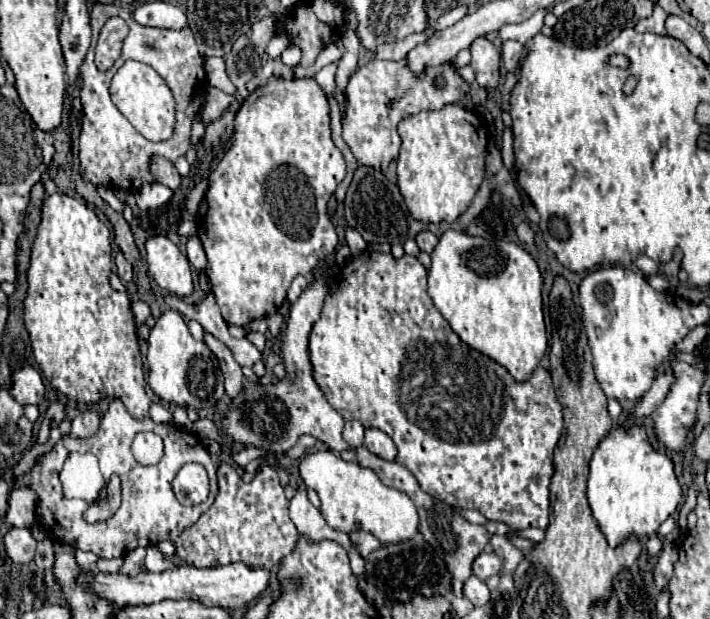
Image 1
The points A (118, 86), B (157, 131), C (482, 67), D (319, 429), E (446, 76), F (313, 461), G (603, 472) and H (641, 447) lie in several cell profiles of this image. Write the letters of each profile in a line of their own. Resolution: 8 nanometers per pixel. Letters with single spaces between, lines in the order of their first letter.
A B
C
D
E
F
G H

